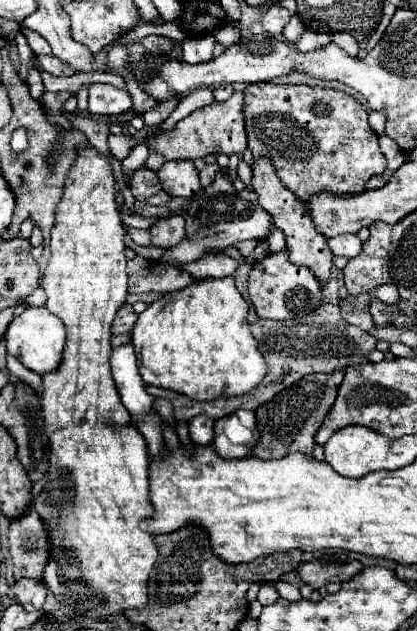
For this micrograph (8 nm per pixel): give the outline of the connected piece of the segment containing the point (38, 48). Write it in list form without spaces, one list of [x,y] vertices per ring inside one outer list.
[[[22,26],[22,34],[26,36],[26,40],[28,40],[28,44],[30,44],[30,48],[32,48],[34,54],[40,56],[40,54],[50,54],[50,52],[52,52],[52,50],[50,50],[50,44],[48,44],[38,32]]]

